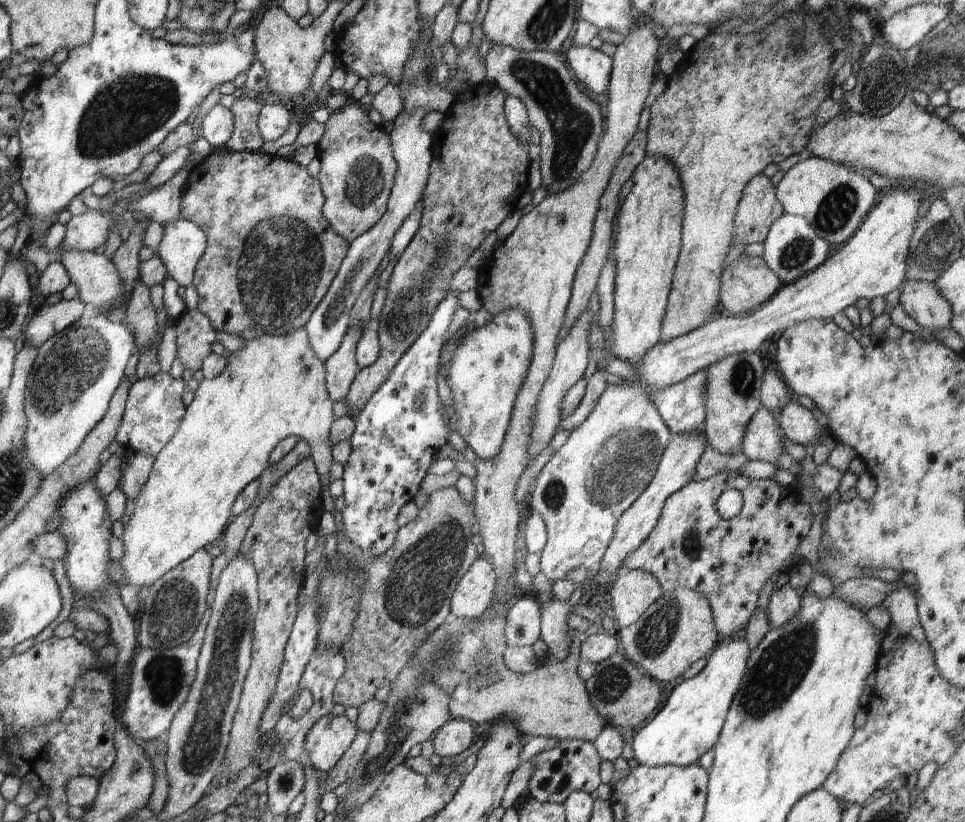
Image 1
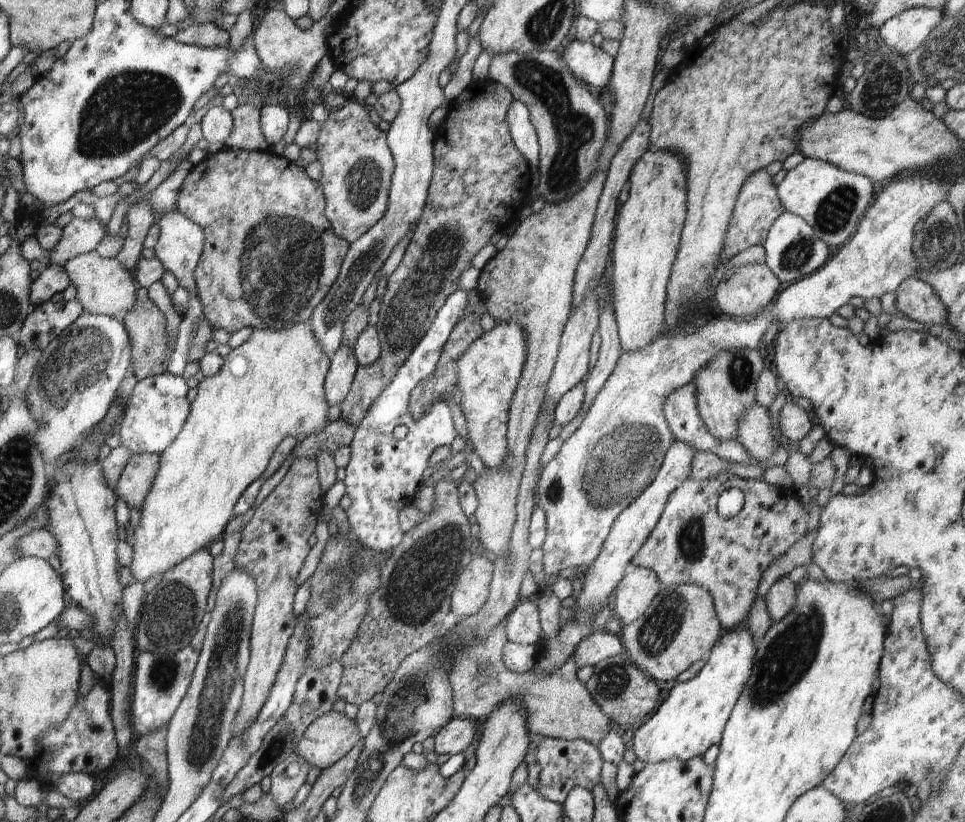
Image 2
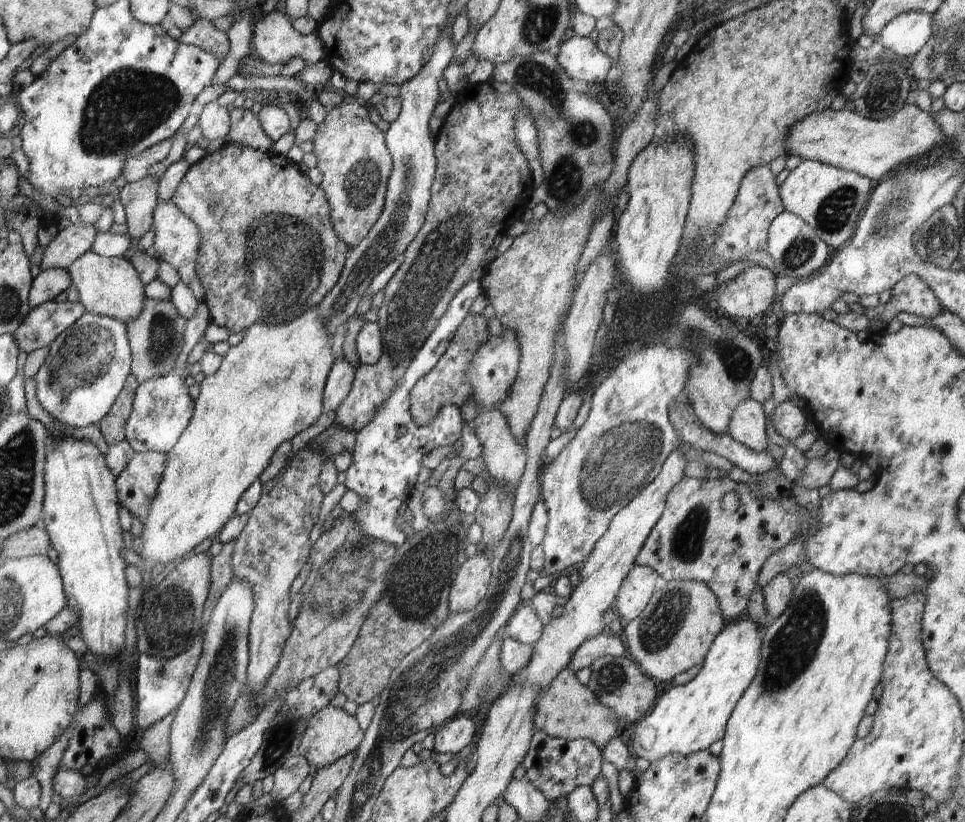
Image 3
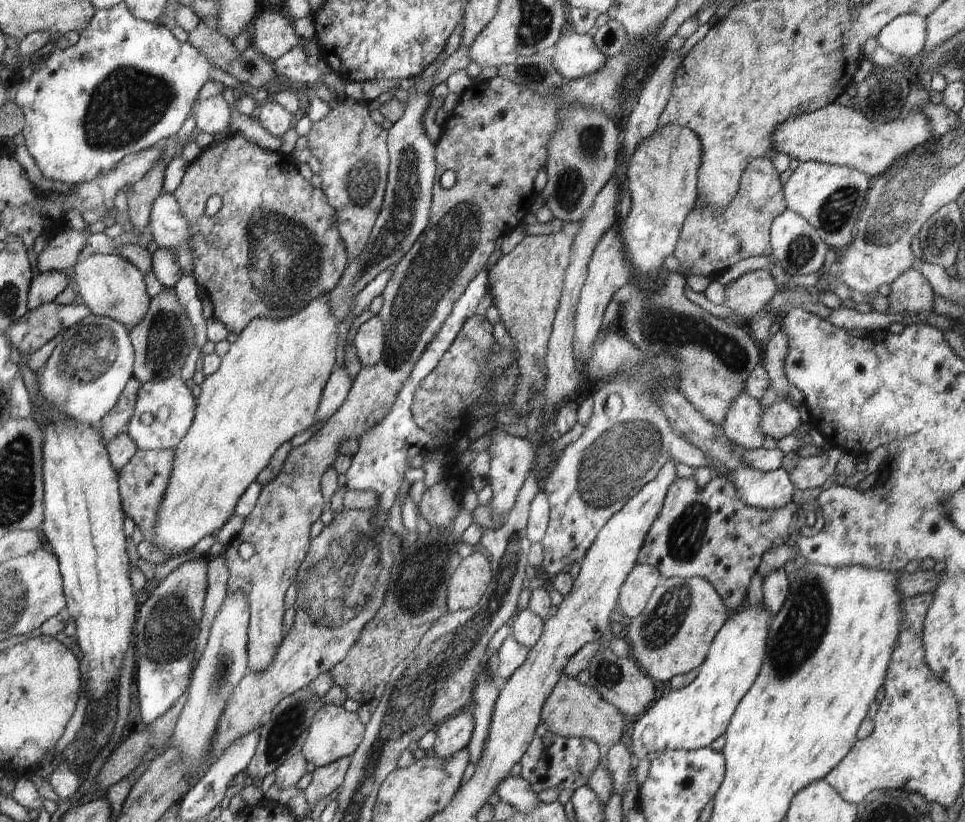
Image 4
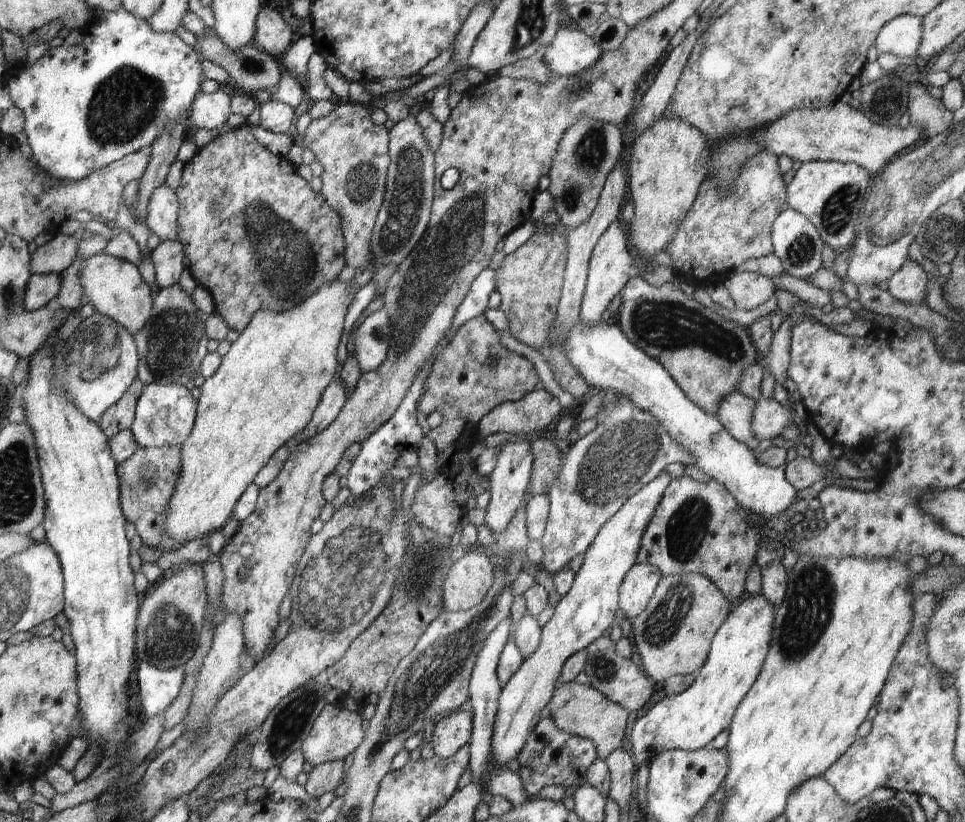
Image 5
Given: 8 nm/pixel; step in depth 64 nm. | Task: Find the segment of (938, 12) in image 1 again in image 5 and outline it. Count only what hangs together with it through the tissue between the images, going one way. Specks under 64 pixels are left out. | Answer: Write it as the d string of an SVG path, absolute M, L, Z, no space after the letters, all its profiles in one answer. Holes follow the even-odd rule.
M900 15L892 20L889 20L878 33L875 38L875 46L878 55L882 52L884 54L894 54L900 58L911 62L917 54L918 47L922 38L922 25L923 19L918 18L916 15Z

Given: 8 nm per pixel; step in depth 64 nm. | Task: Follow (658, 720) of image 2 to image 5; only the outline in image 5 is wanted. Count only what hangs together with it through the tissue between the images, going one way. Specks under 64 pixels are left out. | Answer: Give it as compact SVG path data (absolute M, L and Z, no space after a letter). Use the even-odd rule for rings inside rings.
M762 593L752 596L746 595L732 607L730 614L714 635L706 662L696 675L692 686L679 695L667 695L634 724L630 740L632 740L633 756L637 765L644 763L646 760L651 761L662 751L668 749L695 751L710 746L710 741L729 727L736 708L748 694L748 691L756 682L758 674L760 674L772 640L774 621L775 606L768 602L768 599Z

